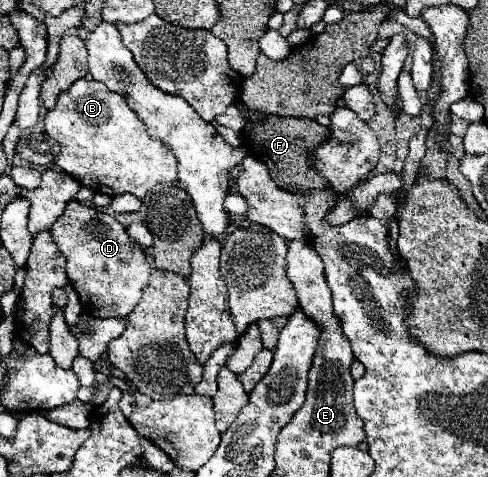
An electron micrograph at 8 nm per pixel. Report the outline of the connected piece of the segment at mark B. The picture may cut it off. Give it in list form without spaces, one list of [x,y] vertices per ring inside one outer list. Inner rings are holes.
[[[77,80],[73,86],[59,94],[57,104],[53,110],[45,114],[45,132],[47,136],[55,138],[61,146],[61,152],[55,160],[55,164],[71,174],[79,184],[91,188],[93,192],[101,192],[107,196],[119,196],[123,192],[129,192],[137,196],[139,200],[145,198],[145,194],[159,182],[173,182],[177,180],[177,160],[175,156],[157,140],[151,138],[145,132],[143,122],[137,118],[137,114],[127,106],[125,98],[111,92],[103,82],[97,80]]]

